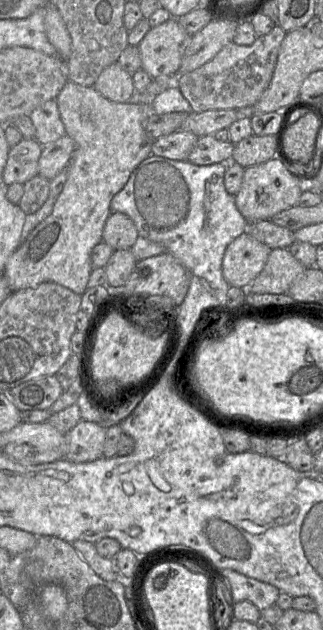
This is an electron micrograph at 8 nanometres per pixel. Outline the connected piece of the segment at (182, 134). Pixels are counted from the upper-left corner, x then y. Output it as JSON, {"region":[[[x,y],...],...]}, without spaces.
{"region":[[[178,130],[154,140],[152,155],[186,161],[198,139],[199,137],[192,132]]]}

